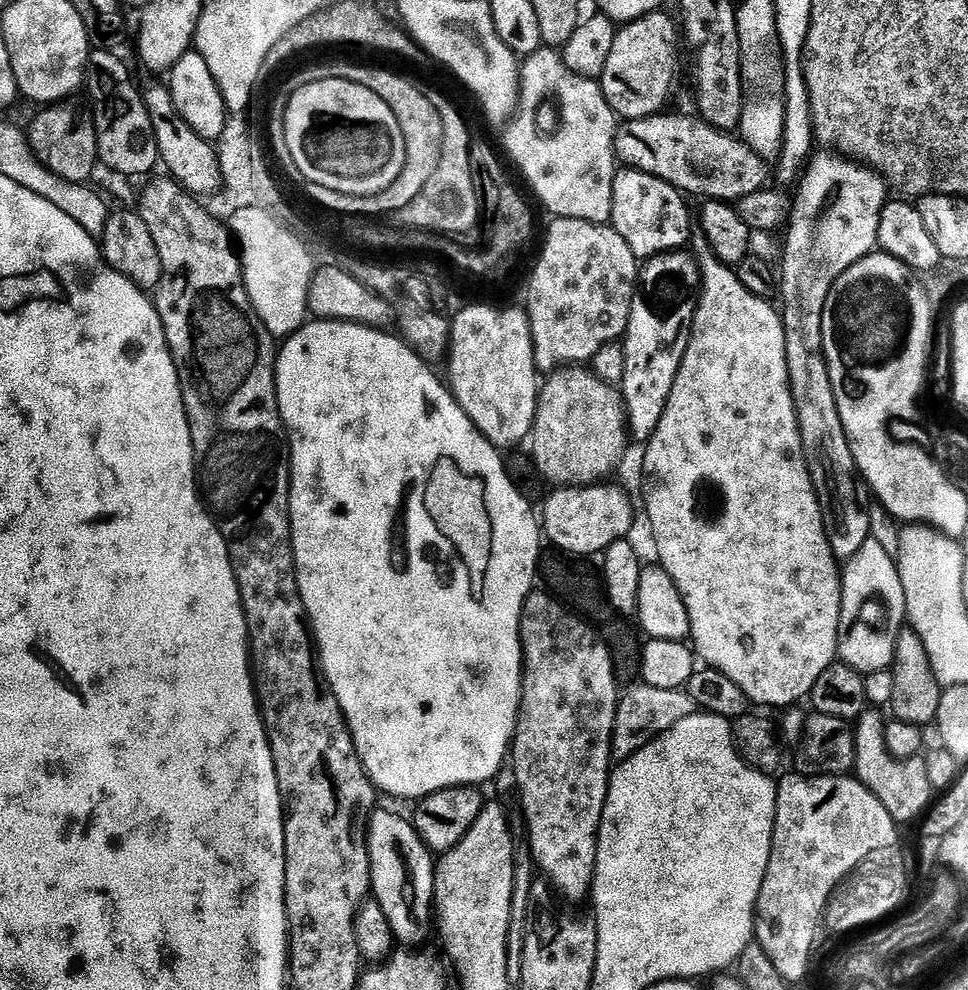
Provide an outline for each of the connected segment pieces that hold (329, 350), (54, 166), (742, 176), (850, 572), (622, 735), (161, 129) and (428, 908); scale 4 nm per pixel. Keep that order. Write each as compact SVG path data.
M313 319L297 329L295 333L287 337L279 345L276 358L276 393L278 394L278 406L280 416L284 419L284 427L288 429L288 444L292 448L292 481L290 482L290 522L292 523L292 557L296 560L296 577L302 594L304 608L308 612L308 623L314 637L315 647L318 649L318 663L324 673L324 679L332 688L332 692L338 698L340 709L348 720L348 728L352 732L352 740L356 743L356 754L364 763L372 783L381 793L389 792L392 796L401 796L404 800L419 802L424 797L434 794L436 791L446 790L450 787L462 787L464 785L484 786L487 780L492 780L500 772L500 767L505 767L510 756L512 739L516 737L516 723L520 717L520 699L522 698L522 686L524 685L524 647L520 637L522 626L522 610L526 598L537 587L538 569L542 564L542 551L540 552L540 540L542 544L542 524L532 513L533 501L517 490L516 484L508 476L505 457L477 430L474 422L462 411L455 396L446 387L445 381L440 380L431 372L429 365L421 358L413 348L399 335L391 331L379 328L367 328L365 324L351 324L345 320L318 320Z
M69 98L47 105L37 112L40 113L37 114L32 128L27 129L36 157L54 174L58 174L58 178L66 178L75 184L88 184L100 159L93 109L89 105L87 108L80 98Z
M657 114L641 120L630 120L617 127L616 158L623 167L636 168L639 172L662 178L667 184L674 185L689 197L700 196L699 198L710 200L735 202L746 198L746 194L754 194L769 183L769 165L764 157L758 155L749 144L744 143L743 139L712 128L695 115L692 115L693 117L668 115Z
M869 538L866 542L862 542L862 547L858 550L858 554L854 554L842 568L842 618L840 619L840 646L838 649L839 659L846 666L850 666L854 670L858 670L862 675L869 676L878 670L889 670L892 667L894 658L896 657L896 647L898 646L898 638L901 632L905 631L908 611L906 610L906 590L902 590L902 578L900 577L900 566L895 555L888 553L888 548L882 541L877 538Z
M636 682L633 688L623 689L618 710L614 718L614 734L612 735L612 758L619 762L630 758L642 746L646 746L654 738L666 734L670 726L678 726L682 718L697 715L698 709L694 698L684 688L658 689L643 682Z
M167 87L147 89L144 92L146 110L150 114L150 122L156 127L160 164L168 167L167 175L176 183L197 198L208 198L221 191L222 179L217 160L217 149L209 141L195 132L178 114L174 106L174 98Z
M377 810L372 813L372 821L368 824L368 853L370 854L370 864L372 866L372 890L371 895L374 897L374 903L382 906L382 914L386 914L386 919L390 922L392 933L396 935L397 945L403 946L408 950L420 950L428 939L433 939L434 936L434 901L436 898L436 865L437 861L434 859L433 853L430 851L428 845L424 843L423 838L419 835L416 825L408 816L399 816L396 812L383 812Z

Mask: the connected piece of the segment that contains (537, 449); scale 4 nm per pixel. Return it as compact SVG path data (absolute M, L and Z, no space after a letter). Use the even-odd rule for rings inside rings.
M564 366L559 370L551 373L543 381L542 387L540 389L540 401L536 407L536 421L532 427L532 434L530 437L530 445L532 444L532 449L530 449L530 455L535 463L536 471L540 473L541 477L545 481L548 480L552 483L552 486L587 486L590 484L599 484L601 482L607 481L608 476L616 467L620 464L620 459L624 456L624 451L627 450L628 444L630 445L630 431L628 429L628 412L624 408L624 397L613 385L602 382L596 373L589 370L584 366Z

